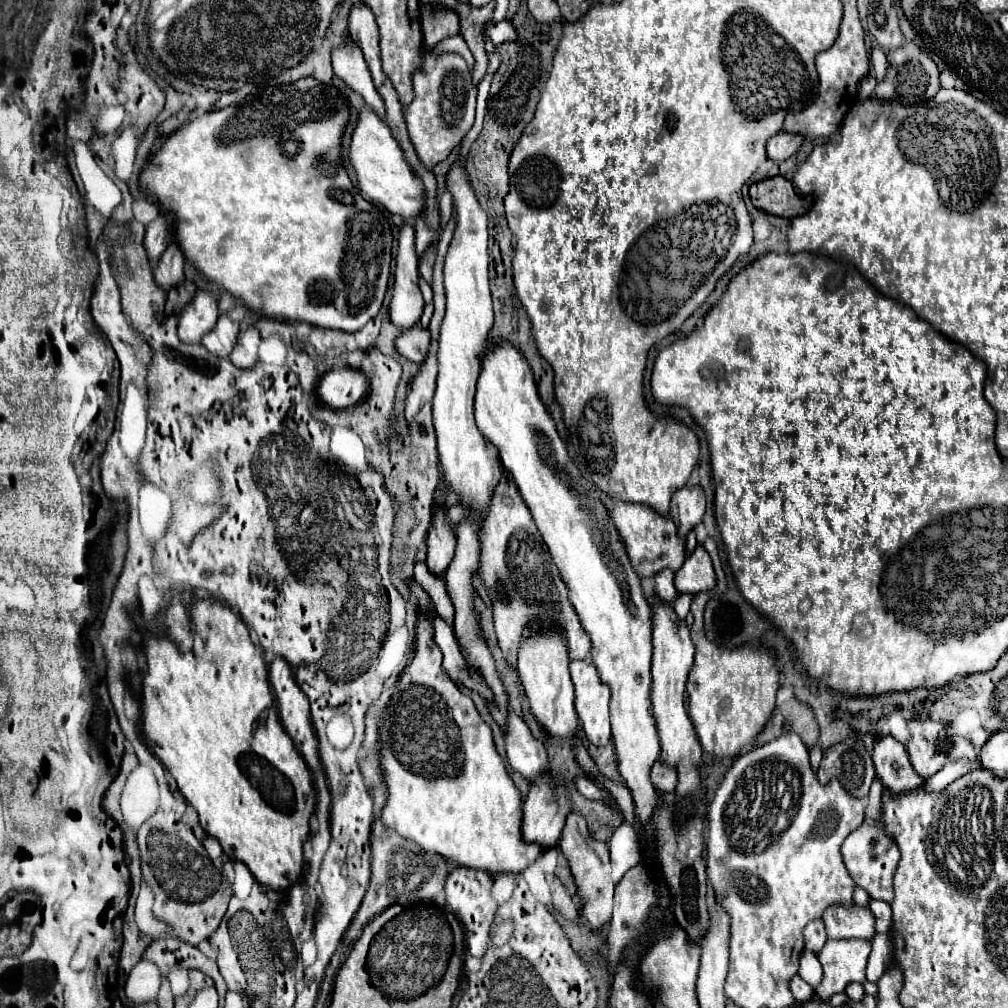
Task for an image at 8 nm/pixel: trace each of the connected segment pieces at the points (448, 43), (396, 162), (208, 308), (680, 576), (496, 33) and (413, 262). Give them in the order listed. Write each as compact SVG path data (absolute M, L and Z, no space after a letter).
M456 34L456 36L452 36L452 38L444 38L444 40L438 42L436 46L430 46L430 54L432 54L432 56L458 54L458 56L462 56L462 58L466 60L466 64L468 64L470 70L474 68L474 56L472 56L470 48L466 46L466 42L464 42L464 38L462 38L460 34Z
M360 110L358 114L358 122L350 138L350 164L356 172L358 188L368 202L384 206L388 212L400 214L406 220L412 220L414 216L422 214L424 188L406 164L402 148L390 134L390 128L372 110Z
M196 292L186 312L178 318L178 338L184 344L198 344L218 320L216 300L208 292Z
M698 546L692 556L682 564L676 572L674 586L680 594L698 594L702 590L712 590L716 584L716 576L712 570L712 562L708 552Z
M488 22L482 26L482 40L490 40L494 46L514 38L516 38L516 30L508 22L496 22L496 24Z
M404 222L398 234L390 318L398 328L404 330L406 326L414 326L420 320L422 308L424 298L418 288L418 258L414 248L414 228L410 222Z

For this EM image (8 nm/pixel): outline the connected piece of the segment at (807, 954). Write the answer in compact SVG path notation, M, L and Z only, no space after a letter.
M804 950L802 952L802 958L800 958L800 972L798 972L812 988L816 988L820 982L822 982L822 964L818 960L818 956L810 950Z

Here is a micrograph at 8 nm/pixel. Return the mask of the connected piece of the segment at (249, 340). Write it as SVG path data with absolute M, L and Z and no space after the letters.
M242 330L238 334L238 342L234 344L234 350L230 354L230 362L238 366L240 370L252 370L258 364L258 346L260 346L260 334L258 330Z

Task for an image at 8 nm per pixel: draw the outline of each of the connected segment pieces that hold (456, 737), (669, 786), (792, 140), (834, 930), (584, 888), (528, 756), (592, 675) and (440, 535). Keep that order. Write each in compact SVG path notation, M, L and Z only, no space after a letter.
M422 618L416 622L414 658L400 674L380 720L380 766L388 790L380 820L386 828L396 830L402 838L420 844L428 852L440 854L456 866L480 868L490 874L522 872L542 854L540 846L522 840L522 798L496 752L490 726L442 668L442 652L432 640L430 624Z
M652 764L650 780L654 782L654 786L658 786L658 790L664 790L664 792L672 792L676 788L674 770L670 770L670 768L662 766L662 764Z
M778 132L774 138L770 138L768 142L768 160L780 164L784 160L788 160L792 154L796 154L798 146L802 144L804 138L798 138L798 134L782 134Z
M830 906L826 908L822 920L830 940L872 940L876 936L876 922L868 908L856 906L854 910L846 910L844 906Z
M570 812L566 816L566 826L564 826L564 832L562 832L562 838L560 838L560 848L570 864L570 870L574 874L574 880L576 880L576 886L582 894L582 900L584 900L584 918L590 922L590 928L592 930L600 930L608 924L610 916L612 916L612 898L614 898L614 884L612 884L612 878L610 878L610 872L612 872L612 864L610 864L610 852L608 852L608 846L606 844L598 844L590 832L588 832L588 826L586 826L586 820L582 814L576 814L576 812Z
M510 708L508 714L508 734L506 734L506 754L510 766L520 772L530 784L546 770L550 770L550 760L546 748L532 738L524 720Z
M572 660L570 674L576 692L576 714L582 728L588 732L588 742L594 746L606 746L610 740L610 690L600 682L594 664Z
M440 510L432 518L432 528L428 530L428 570L434 576L442 576L455 555L456 537L453 527L446 520L446 512Z

